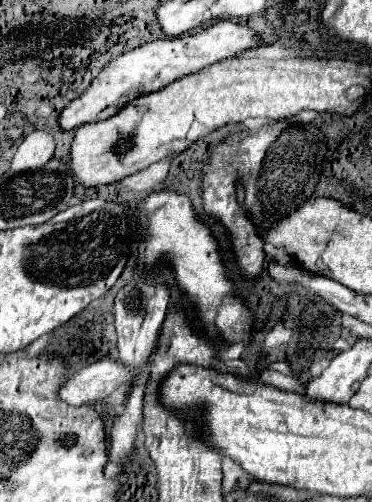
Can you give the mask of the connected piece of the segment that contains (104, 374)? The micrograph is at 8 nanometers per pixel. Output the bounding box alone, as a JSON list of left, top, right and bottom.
[58,360,132,406]

